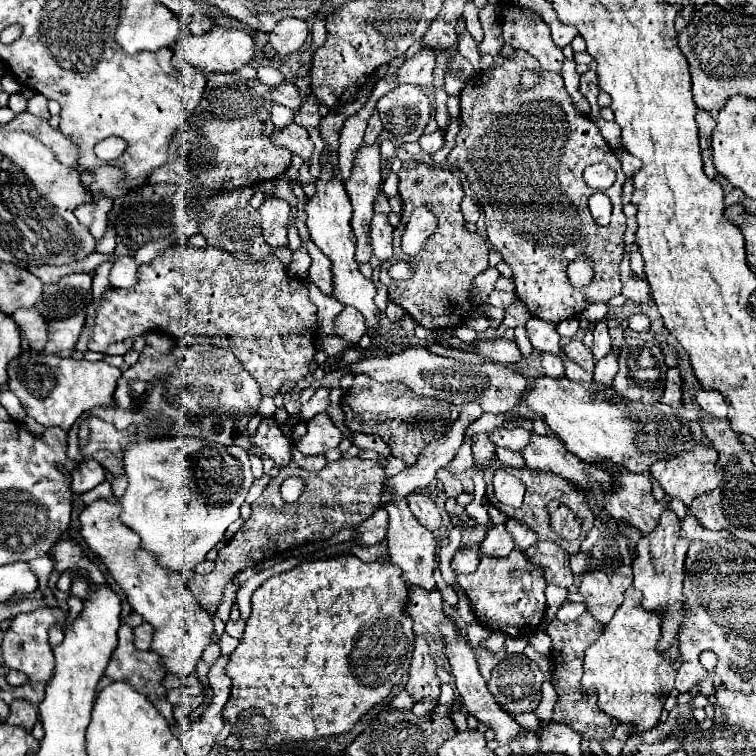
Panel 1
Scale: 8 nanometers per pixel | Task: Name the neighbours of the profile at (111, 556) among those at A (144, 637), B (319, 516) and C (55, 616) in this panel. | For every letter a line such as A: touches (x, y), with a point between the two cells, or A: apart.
A: touches (153, 633)
B: touches (197, 600)
C: apart

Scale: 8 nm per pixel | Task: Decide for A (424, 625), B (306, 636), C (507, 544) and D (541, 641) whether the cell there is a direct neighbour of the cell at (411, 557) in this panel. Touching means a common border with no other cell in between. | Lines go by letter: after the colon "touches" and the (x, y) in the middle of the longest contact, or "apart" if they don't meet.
A: touches (421, 586)
B: touches (401, 571)
C: apart
D: apart

